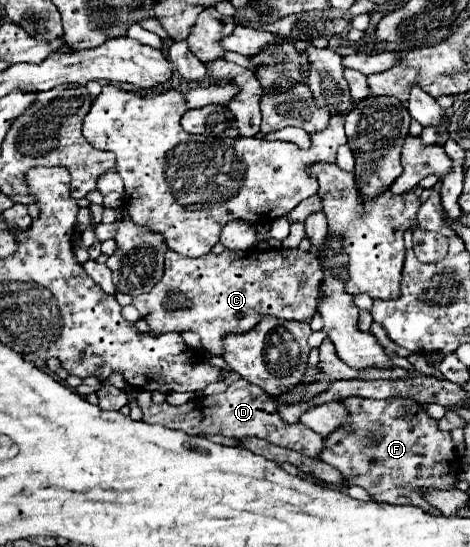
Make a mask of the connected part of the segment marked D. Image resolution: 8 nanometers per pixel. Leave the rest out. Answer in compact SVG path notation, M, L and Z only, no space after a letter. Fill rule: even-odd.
M238 379L234 383L230 383L230 387L220 393L218 401L212 405L204 405L198 407L198 403L184 403L184 405L170 405L170 403L154 403L150 399L150 393L140 391L136 397L138 407L142 409L142 421L146 423L158 423L170 429L180 429L188 435L224 435L224 437L236 437L236 439L244 439L244 437L258 437L258 439L266 439L274 445L286 447L286 449L294 449L298 453L306 453L306 457L318 457L322 453L322 437L318 437L318 433L314 433L312 429L306 429L302 423L290 425L286 421L282 421L282 417L278 415L274 401L270 397L266 397L266 393L262 389L258 389L256 385L248 383L246 379Z

